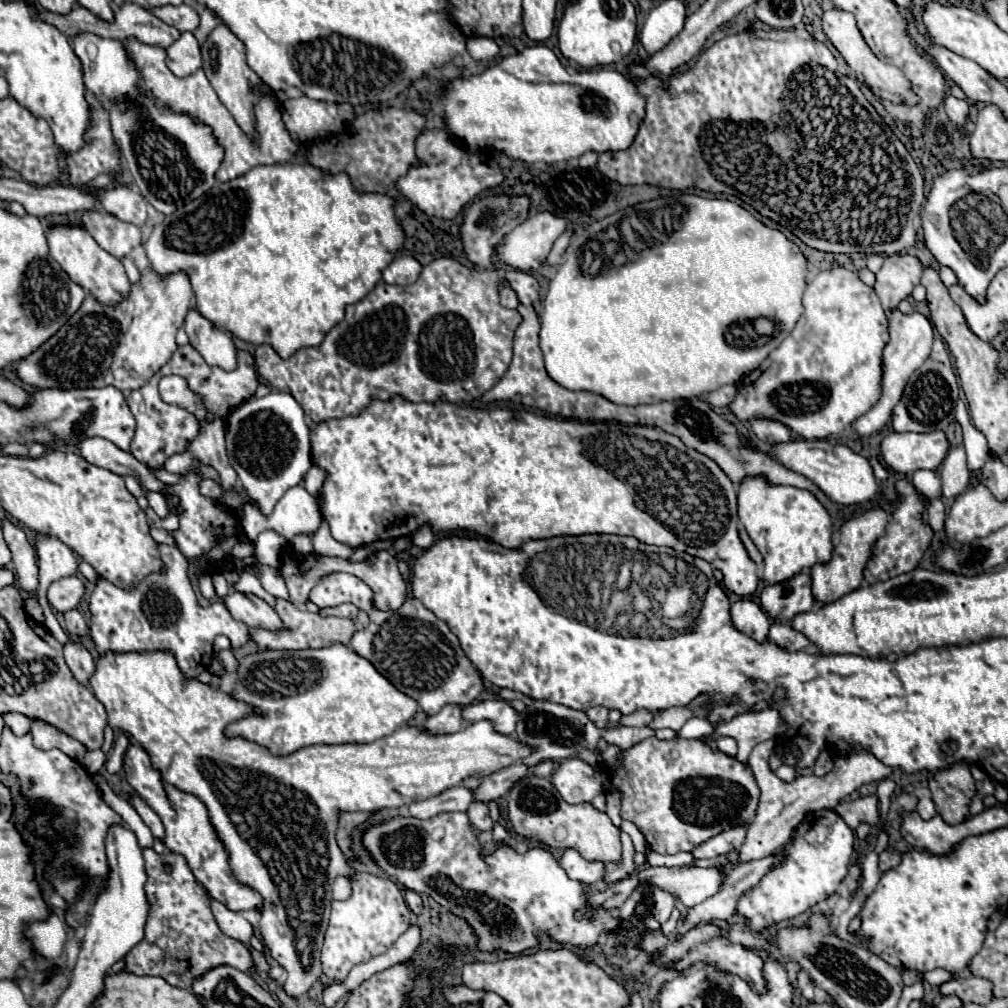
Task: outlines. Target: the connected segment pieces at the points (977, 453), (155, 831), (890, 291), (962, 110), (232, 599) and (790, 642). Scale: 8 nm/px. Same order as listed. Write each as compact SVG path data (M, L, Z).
M963 402L957 404L957 422L961 424L963 428L963 444L965 444L965 452L967 452L967 466L969 466L969 472L975 474L977 470L983 468L983 464L987 462L989 458L989 448L987 448L987 440L981 432L977 432L971 422L969 422L969 414L967 414L967 406Z
M133 796L131 798L131 806L139 812L139 816L143 818L143 822L149 826L149 830L151 830L151 834L155 836L155 838L159 838L159 840L163 840L165 838L165 830L163 830L163 824L161 824L161 818L139 798L139 796Z
M893 254L885 258L885 264L877 272L875 292L885 310L895 308L903 298L907 298L915 284L919 284L923 264L909 254Z
M945 96L943 100L943 106L945 106L945 112L949 116L949 120L957 126L961 126L961 132L965 132L965 124L967 124L967 114L969 114L969 104L967 100L961 100L961 98L953 98L953 96Z
M229 592L223 600L229 614L241 622L245 622L249 628L265 628L265 630L279 630L283 624L275 610L255 594L241 594L241 592Z
M775 622L771 628L769 628L769 634L767 634L767 640L781 646L783 650L789 650L789 652L797 652L797 650L803 650L803 648L809 648L809 640L795 632L789 624L781 624L781 622Z

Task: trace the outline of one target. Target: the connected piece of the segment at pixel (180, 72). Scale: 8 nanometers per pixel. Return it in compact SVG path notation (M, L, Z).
M181 32L177 42L167 48L167 66L175 76L189 76L201 68L201 52L193 34Z

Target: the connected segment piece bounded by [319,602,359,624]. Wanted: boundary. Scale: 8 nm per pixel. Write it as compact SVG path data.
M345 602L345 604L339 604L339 606L331 606L331 608L321 608L319 610L321 616L343 616L343 618L351 618L355 624L357 624L357 614L359 614L359 608Z

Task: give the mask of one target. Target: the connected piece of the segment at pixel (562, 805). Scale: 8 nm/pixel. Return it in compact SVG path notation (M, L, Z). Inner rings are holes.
M523 778L509 792L509 820L521 836L531 836L553 848L573 848L587 860L617 862L621 858L621 830L613 826L609 816L589 802L567 804L549 778Z

